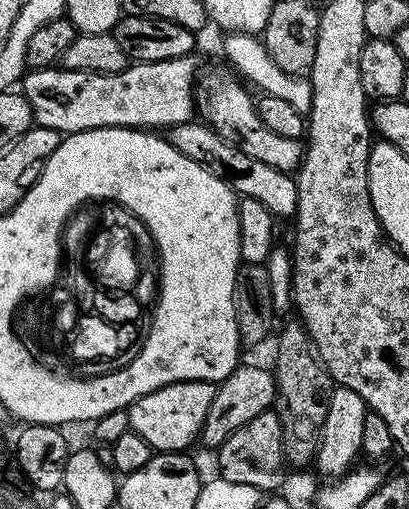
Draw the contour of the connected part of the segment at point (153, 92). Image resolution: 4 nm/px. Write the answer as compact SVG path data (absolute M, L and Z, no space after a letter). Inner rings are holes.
M195 54L186 57L174 57L174 61L154 61L153 63L132 63L124 68L124 70L114 73L113 75L103 75L102 73L90 73L89 71L66 71L59 66L42 67L32 69L25 74L22 80L22 93L26 97L26 101L32 110L32 118L39 126L46 129L58 129L61 133L75 133L77 131L93 131L94 129L102 129L103 127L131 127L133 129L160 129L156 127L164 127L170 129L179 123L189 122L194 115L194 84L197 82L196 75L196 58Z

